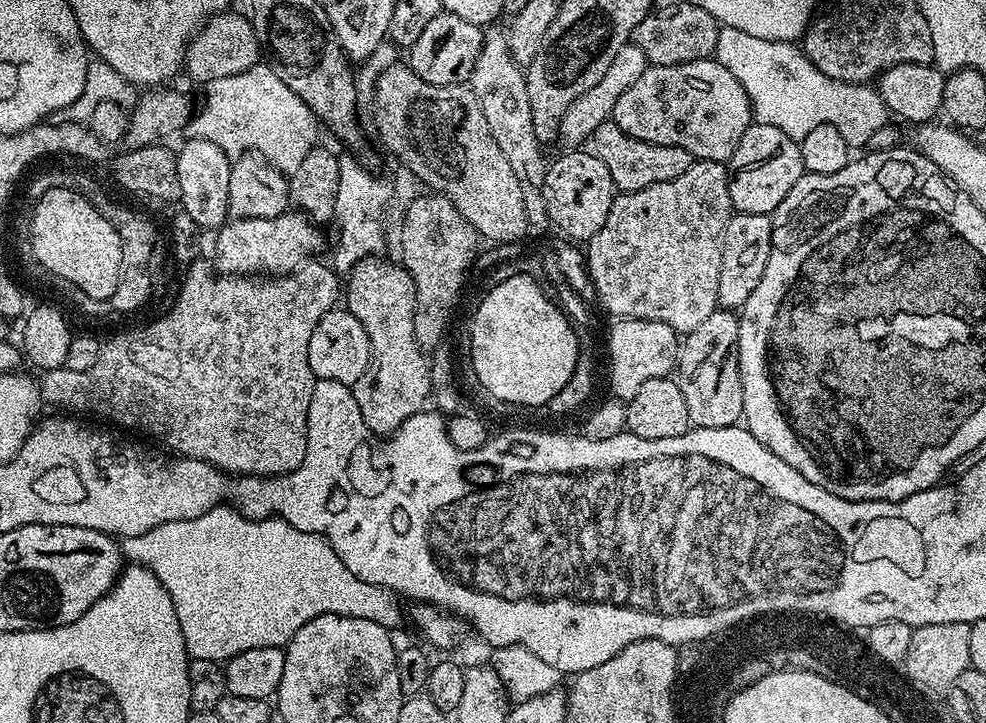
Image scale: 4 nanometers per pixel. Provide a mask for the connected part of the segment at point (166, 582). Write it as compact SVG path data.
M217 506L198 518L190 518L182 522L166 522L162 526L154 526L154 530L141 536L123 537L122 552L129 561L150 569L162 582L162 586L166 586L166 594L170 594L170 602L174 602L174 614L178 614L178 626L182 626L182 638L186 642L186 650L193 660L227 662L230 658L234 658L246 650L284 648L290 642L290 638L294 638L294 634L298 634L298 630L302 630L302 626L306 626L306 622L310 622L310 618L318 618L322 614L370 618L370 622L378 622L383 628L389 630L396 630L400 624L401 601L395 592L388 588L379 588L370 582L362 582L362 578L350 574L350 570L346 570L346 566L342 566L342 558L338 558L338 554L334 554L334 550L325 542L323 536L315 536L309 532L298 530L279 518L249 520L248 517L243 516L231 506Z

